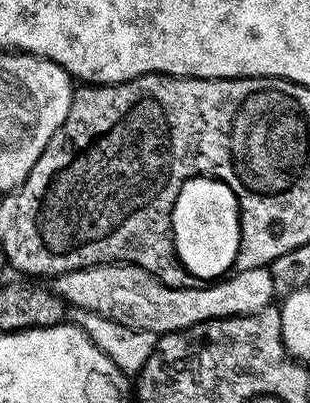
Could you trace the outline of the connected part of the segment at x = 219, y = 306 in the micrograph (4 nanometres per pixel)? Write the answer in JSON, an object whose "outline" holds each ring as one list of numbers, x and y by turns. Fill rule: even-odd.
{"outline":[[109,264,90,266,87,270,71,270,51,279,53,292,69,307,77,306,106,316,135,330,149,330,158,336,184,330,199,322,214,318,233,318,236,315,257,314,273,305,276,289,271,269,259,266,250,272,236,272,231,276,203,286,201,290,179,290,167,286,153,274,137,266]]}

